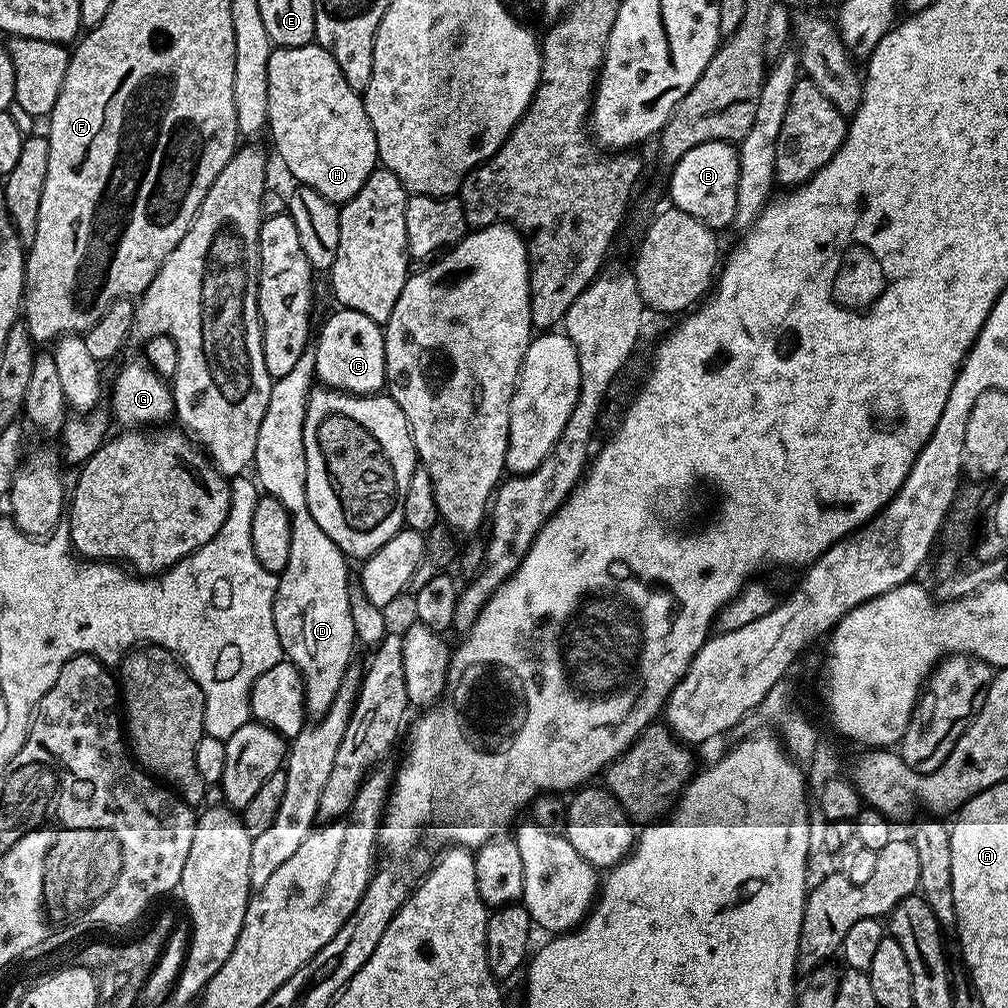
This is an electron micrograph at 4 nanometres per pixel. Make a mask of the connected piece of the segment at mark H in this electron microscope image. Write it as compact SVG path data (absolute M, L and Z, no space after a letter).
M315 42L297 48L273 47L268 66L267 131L272 132L276 152L288 167L289 174L296 179L295 183L318 190L322 198L333 200L338 206L354 198L354 194L362 190L362 182L366 182L378 166L376 139L370 118L366 118L363 95L355 92L350 82L342 78L338 62L334 62L332 55Z

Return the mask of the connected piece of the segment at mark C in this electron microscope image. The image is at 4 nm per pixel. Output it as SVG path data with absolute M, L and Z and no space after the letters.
M337 307L335 311L325 318L321 328L319 325L314 336L317 350L315 379L325 388L347 392L350 396L379 393L386 384L386 346L382 325L366 314L358 314L358 310Z

